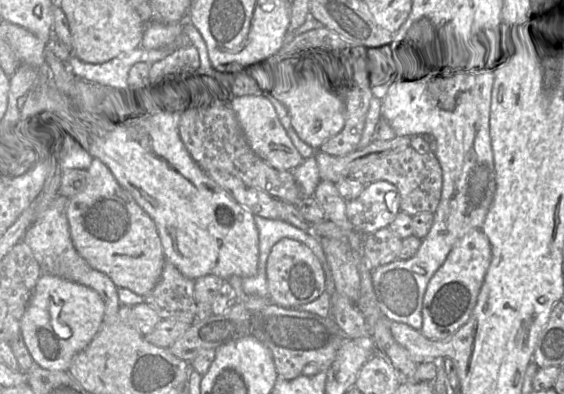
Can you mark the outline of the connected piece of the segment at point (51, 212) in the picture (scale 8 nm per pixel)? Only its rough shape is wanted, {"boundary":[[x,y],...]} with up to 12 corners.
{"boundary":[[55,196],[22,241],[42,273],[95,290],[116,316],[118,288],[73,247]]}

